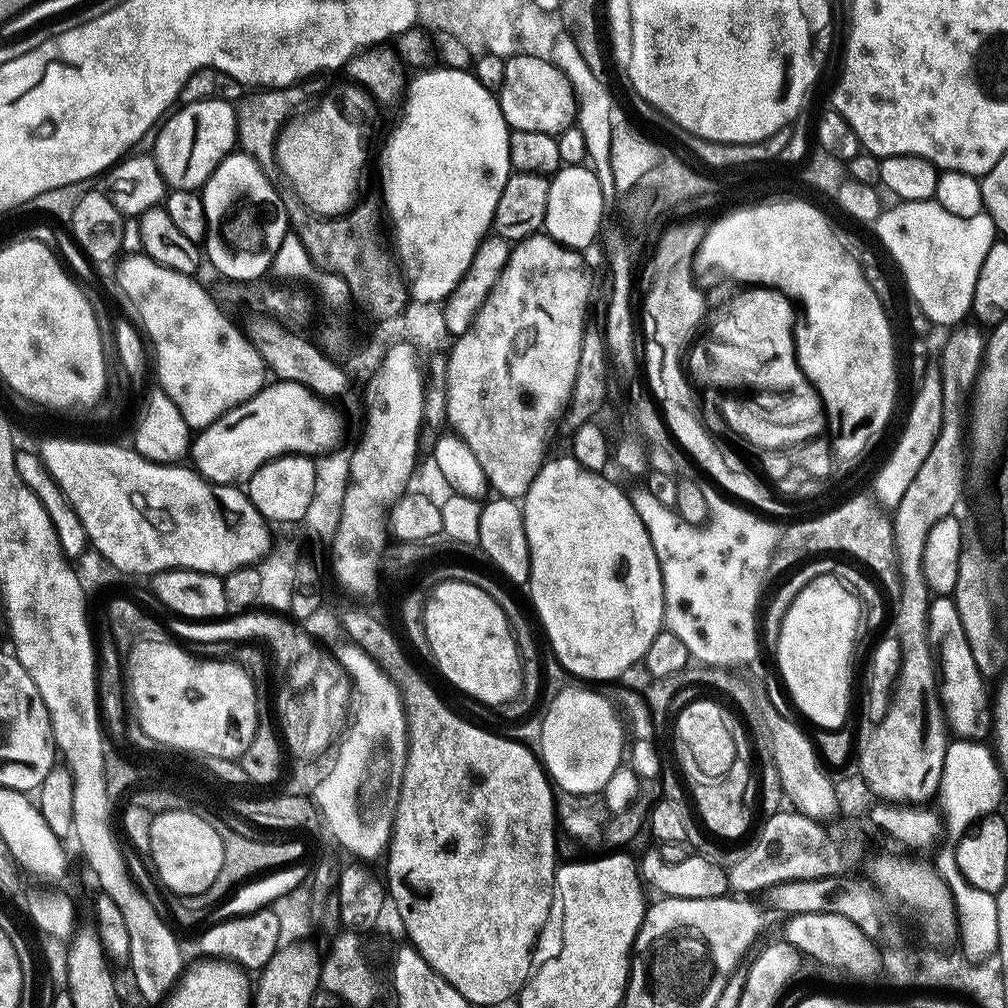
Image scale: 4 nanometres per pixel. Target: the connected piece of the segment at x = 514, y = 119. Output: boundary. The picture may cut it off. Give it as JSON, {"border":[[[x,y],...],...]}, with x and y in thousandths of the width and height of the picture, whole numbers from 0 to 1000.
{"border":[[[508,56],[500,61],[500,77],[494,88],[496,108],[505,128],[534,129],[534,133],[555,136],[571,121],[571,91],[567,80],[548,63],[547,59]]]}

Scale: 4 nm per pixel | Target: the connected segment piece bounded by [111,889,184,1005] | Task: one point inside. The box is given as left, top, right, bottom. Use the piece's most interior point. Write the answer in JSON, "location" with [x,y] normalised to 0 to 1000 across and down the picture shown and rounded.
{"location":[154,950]}

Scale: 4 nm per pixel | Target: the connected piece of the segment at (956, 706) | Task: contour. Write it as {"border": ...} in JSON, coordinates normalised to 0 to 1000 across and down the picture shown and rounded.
{"border":[[[929,591],[921,600],[921,636],[931,648],[931,686],[937,699],[937,712],[945,731],[953,735],[976,736],[986,722],[982,701],[982,683],[976,680],[977,669],[966,655],[954,614],[944,591]]]}

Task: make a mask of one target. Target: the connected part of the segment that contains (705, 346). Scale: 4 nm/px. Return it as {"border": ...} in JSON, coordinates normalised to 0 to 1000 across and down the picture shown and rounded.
{"border":[[[754,335],[754,355],[732,343],[708,343],[704,337],[696,339],[692,347],[685,347],[681,353],[681,365],[691,382],[699,381],[702,387],[730,387],[726,385],[747,385],[750,391],[766,389],[786,389],[799,384],[798,369],[790,358],[790,347],[784,347],[784,355],[774,351],[774,347]]]}

